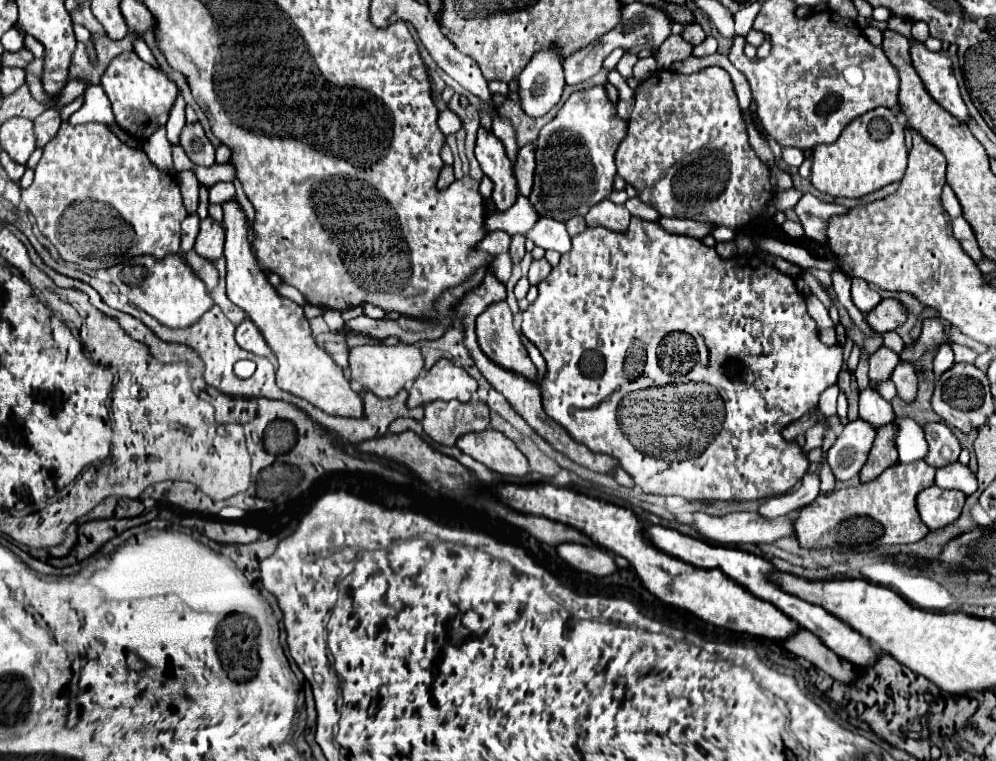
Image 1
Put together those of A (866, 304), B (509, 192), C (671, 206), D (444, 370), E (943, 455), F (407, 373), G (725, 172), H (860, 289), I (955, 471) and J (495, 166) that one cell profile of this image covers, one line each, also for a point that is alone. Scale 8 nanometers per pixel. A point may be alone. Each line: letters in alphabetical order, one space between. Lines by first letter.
A H
B J
C G
D
E
F
I

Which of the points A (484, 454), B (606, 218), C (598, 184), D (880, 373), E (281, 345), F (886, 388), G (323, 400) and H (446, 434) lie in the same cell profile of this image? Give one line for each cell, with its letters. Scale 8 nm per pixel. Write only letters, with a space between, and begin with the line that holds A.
A
B
C
D
E G
F
H

